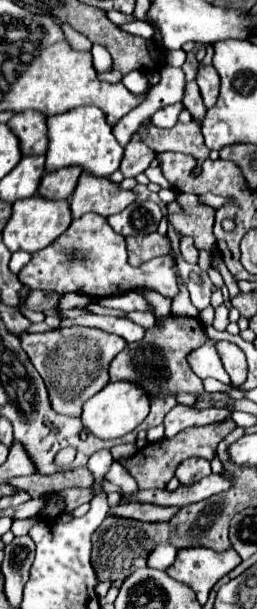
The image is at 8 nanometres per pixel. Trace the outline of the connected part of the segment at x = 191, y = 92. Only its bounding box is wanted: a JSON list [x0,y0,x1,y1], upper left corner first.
[183,80,207,120]

